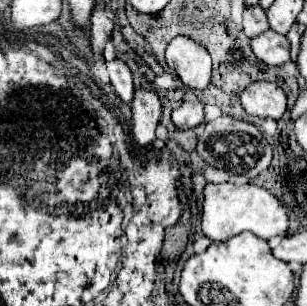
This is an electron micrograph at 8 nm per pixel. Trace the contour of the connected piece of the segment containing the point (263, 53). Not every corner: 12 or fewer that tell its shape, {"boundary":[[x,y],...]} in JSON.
{"boundary":[[266,30],[250,40],[258,60],[282,66],[290,60],[286,36]]}

